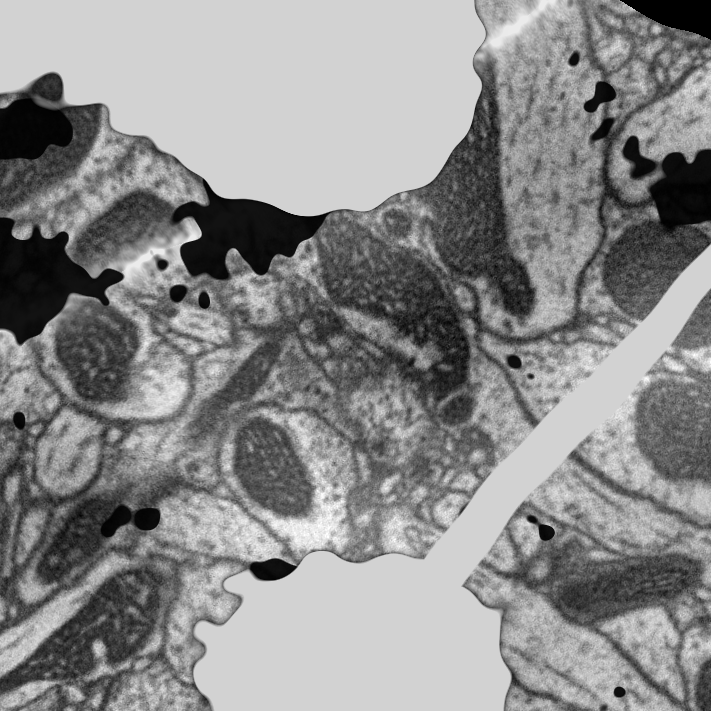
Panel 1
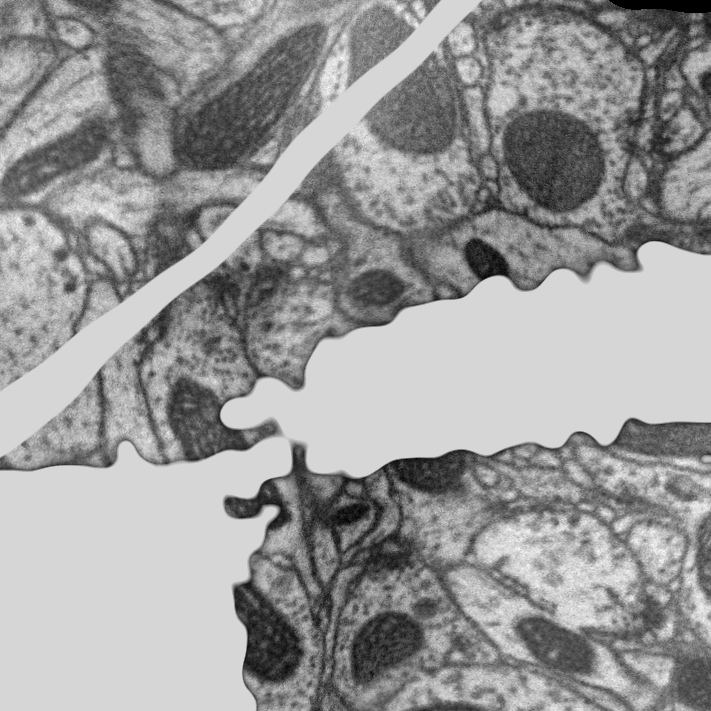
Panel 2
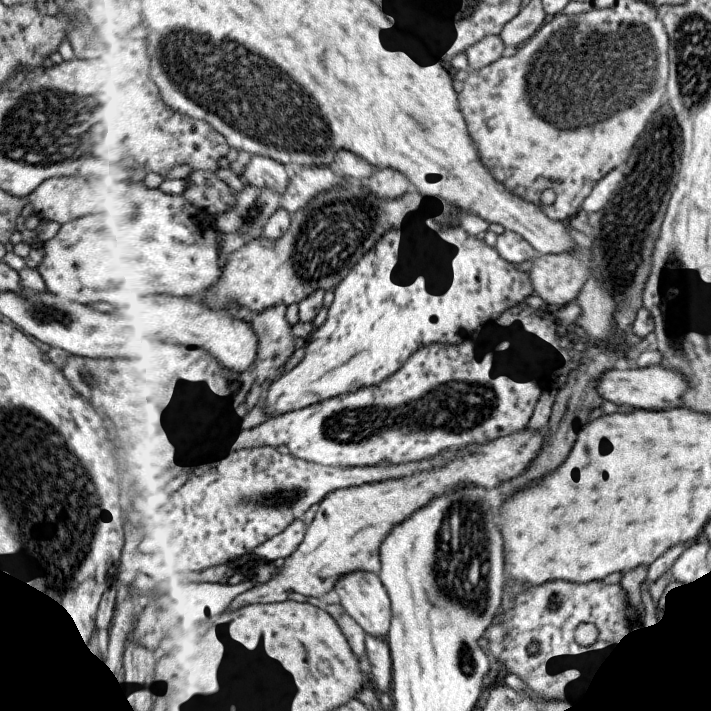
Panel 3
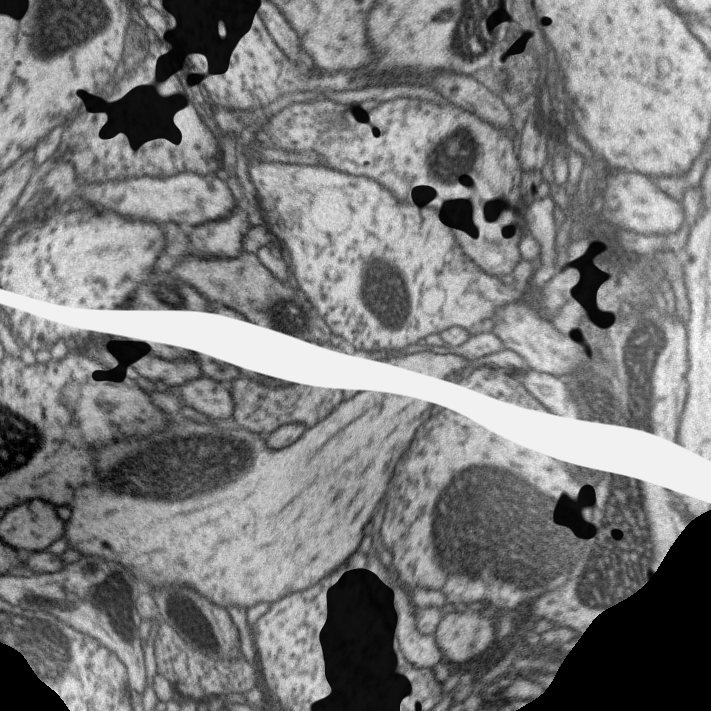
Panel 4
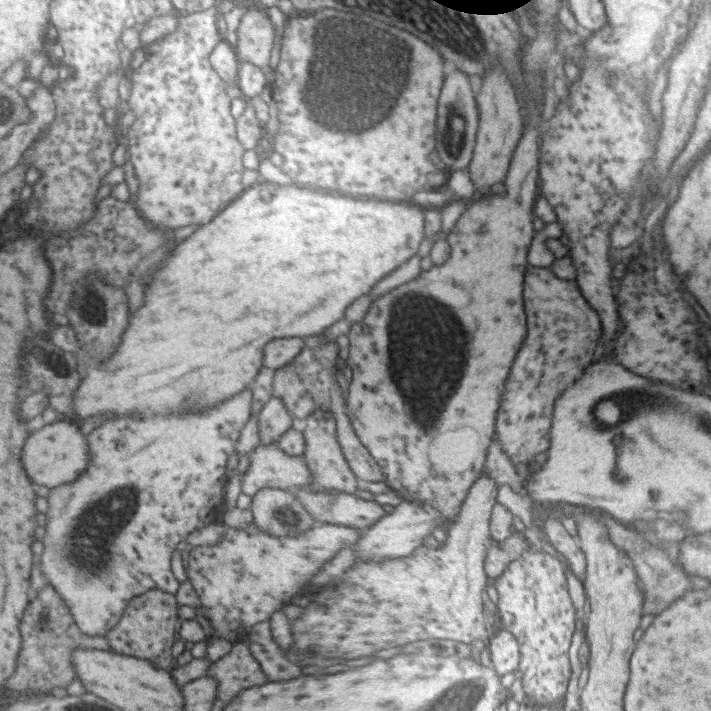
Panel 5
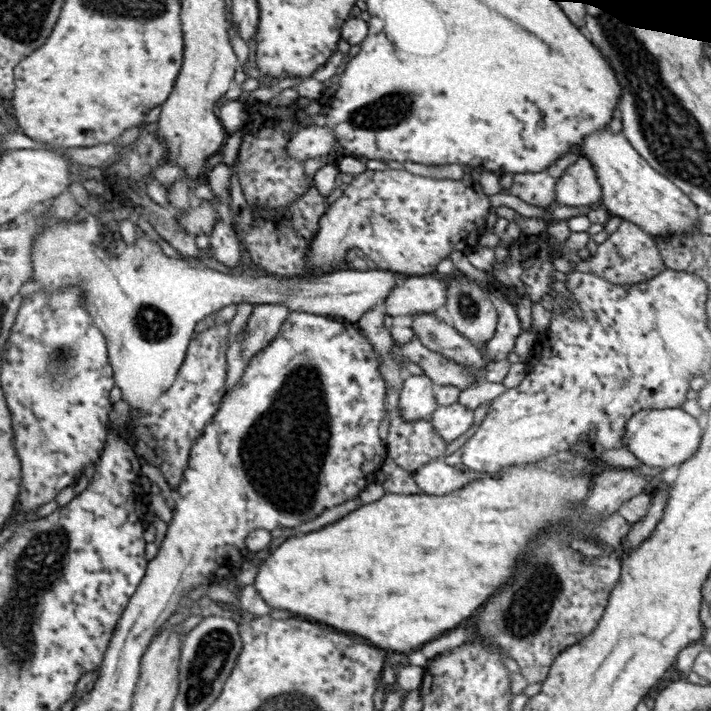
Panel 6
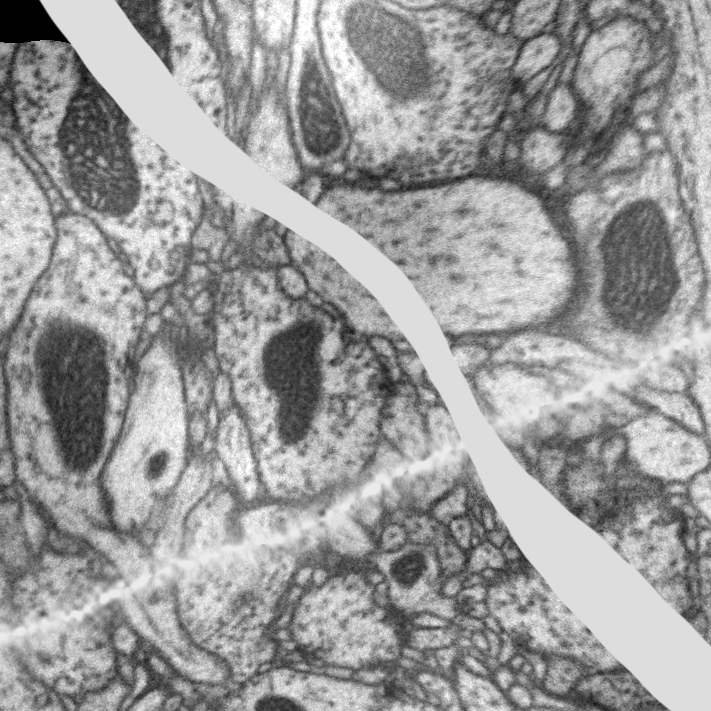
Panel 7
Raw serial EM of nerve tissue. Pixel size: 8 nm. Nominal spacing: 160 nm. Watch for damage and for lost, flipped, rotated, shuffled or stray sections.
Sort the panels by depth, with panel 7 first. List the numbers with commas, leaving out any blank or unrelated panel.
7, 6, 5, 4, 3, 2, 1

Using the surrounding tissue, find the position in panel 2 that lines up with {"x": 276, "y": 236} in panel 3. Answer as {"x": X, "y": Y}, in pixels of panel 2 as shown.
{"x": 460, "y": 467}

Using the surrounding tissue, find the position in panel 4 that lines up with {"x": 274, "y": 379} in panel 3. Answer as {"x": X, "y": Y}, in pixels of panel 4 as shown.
{"x": 244, "y": 182}

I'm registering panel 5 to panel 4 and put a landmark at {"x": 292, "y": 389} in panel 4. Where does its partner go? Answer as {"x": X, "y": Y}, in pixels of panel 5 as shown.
{"x": 318, "y": 381}

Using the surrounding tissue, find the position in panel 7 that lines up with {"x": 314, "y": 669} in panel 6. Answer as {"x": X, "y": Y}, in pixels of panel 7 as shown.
{"x": 414, "y": 147}

